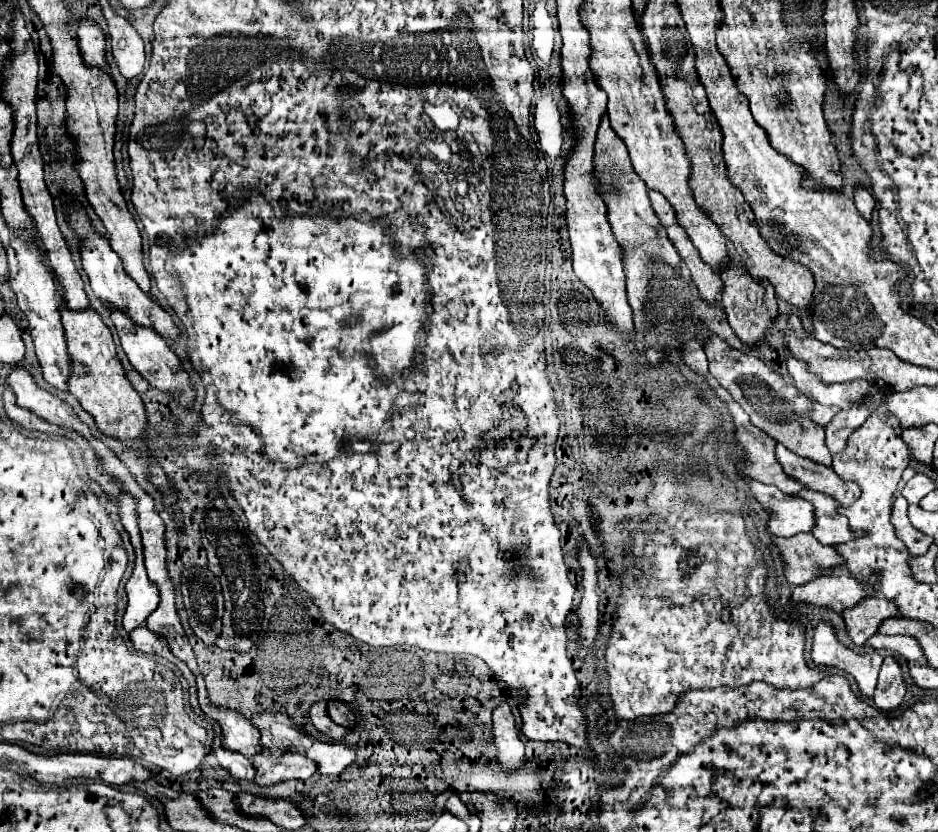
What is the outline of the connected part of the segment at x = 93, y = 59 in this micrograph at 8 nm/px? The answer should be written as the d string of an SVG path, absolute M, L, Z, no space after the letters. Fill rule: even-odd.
M79 18L77 22L77 40L79 50L83 54L83 62L93 68L101 68L107 72L107 48L105 34L99 24L91 18Z

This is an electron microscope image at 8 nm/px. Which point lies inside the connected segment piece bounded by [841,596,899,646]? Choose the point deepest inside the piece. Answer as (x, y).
(861, 620)

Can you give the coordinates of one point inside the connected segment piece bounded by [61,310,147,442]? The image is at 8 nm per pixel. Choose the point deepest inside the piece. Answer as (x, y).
(98, 381)

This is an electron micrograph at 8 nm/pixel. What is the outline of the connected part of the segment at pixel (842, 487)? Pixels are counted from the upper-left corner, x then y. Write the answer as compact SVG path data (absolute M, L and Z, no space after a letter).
M777 444L775 454L779 464L783 466L783 472L791 476L797 484L809 490L823 492L841 504L851 504L855 502L855 498L859 498L859 486L855 486L853 482L841 480L831 466L821 466L807 458L801 458L789 452L783 444Z

